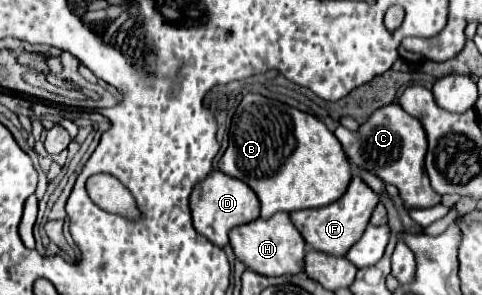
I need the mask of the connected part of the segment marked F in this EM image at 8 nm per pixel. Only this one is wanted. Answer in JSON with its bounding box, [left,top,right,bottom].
[291,175,379,257]

